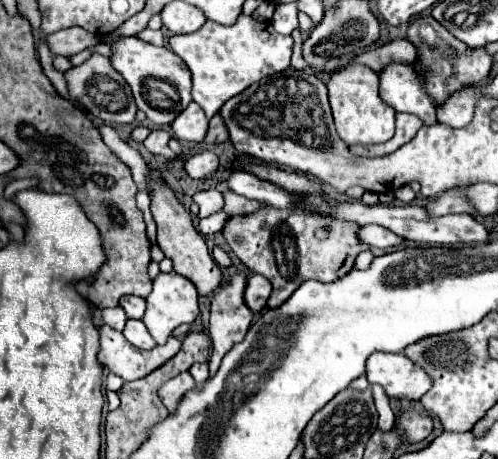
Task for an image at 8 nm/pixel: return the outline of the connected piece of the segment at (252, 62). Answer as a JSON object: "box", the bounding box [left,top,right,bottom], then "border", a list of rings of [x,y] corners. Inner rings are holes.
{"box":[169,17,293,119],"border":[[[239,17],[233,25],[205,21],[197,33],[171,35],[169,47],[187,63],[193,75],[193,101],[205,111],[207,119],[211,119],[227,99],[245,91],[263,77],[285,71],[289,67],[293,39],[291,35],[269,31],[267,21]]]}

